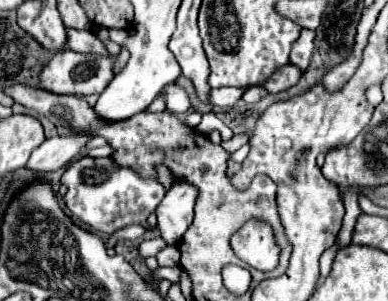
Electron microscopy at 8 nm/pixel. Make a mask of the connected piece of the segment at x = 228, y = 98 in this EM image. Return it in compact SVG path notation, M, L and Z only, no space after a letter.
M219 88L219 90L211 90L211 98L213 98L213 106L219 106L223 110L233 108L241 96L245 94L247 88Z

